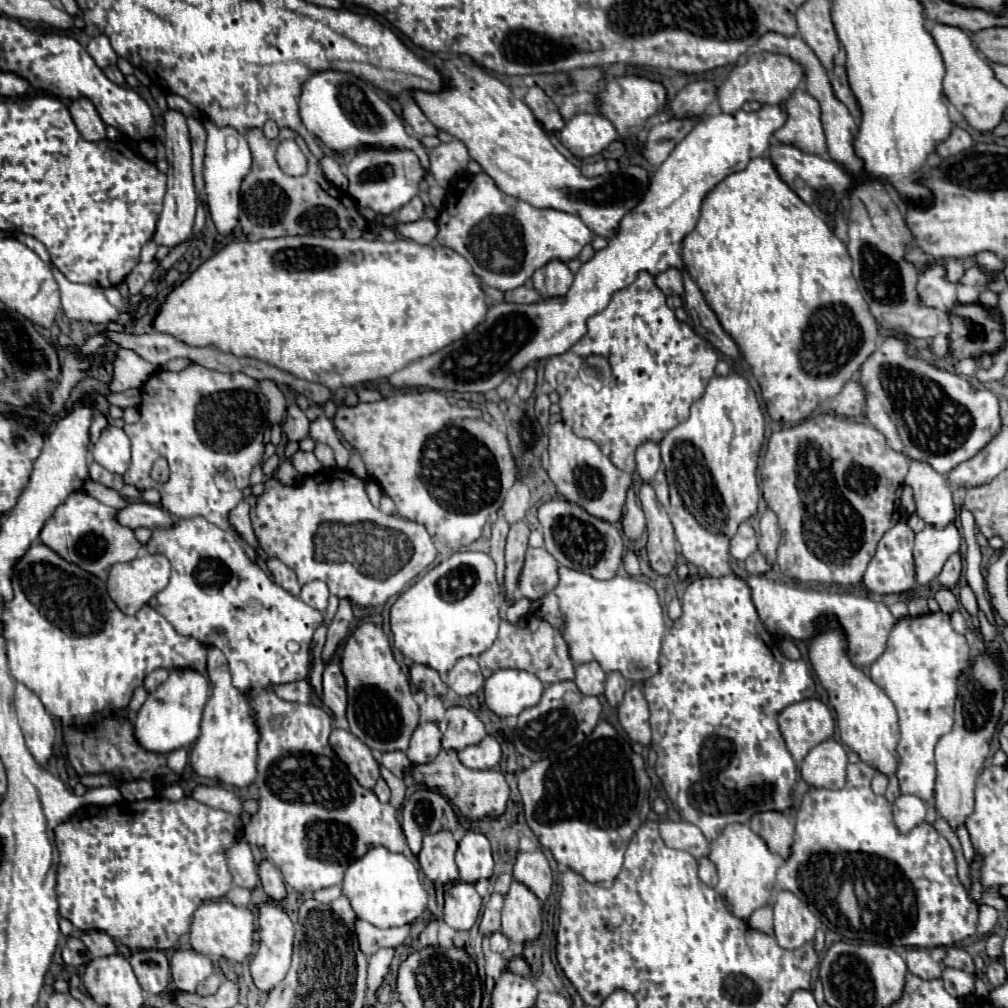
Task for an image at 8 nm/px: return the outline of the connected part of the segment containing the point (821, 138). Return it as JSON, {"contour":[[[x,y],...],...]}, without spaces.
{"contour":[[[793,91],[791,97],[783,103],[783,109],[787,113],[787,119],[783,123],[783,127],[779,127],[773,135],[787,145],[795,145],[797,149],[805,151],[805,153],[813,153],[813,155],[825,155],[827,153],[827,143],[825,143],[825,133],[821,127],[821,111],[819,111],[819,103],[805,91]]]}

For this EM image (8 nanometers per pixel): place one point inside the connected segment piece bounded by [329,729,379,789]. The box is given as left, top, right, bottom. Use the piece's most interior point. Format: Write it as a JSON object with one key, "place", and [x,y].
{"place":[355,754]}

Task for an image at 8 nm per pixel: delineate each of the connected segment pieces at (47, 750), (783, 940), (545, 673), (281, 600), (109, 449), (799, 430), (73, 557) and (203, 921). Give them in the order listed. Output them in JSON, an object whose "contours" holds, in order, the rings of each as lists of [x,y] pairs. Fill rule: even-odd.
{"contours":[[[[17,683],[15,707],[27,749],[39,765],[45,765],[53,755],[55,743],[55,725],[51,715],[45,711],[41,699],[23,683]]],[[[779,891],[773,905],[775,939],[783,949],[797,949],[813,941],[817,917],[791,891]]],[[[533,613],[525,615],[525,619],[519,621],[517,625],[511,625],[503,619],[495,643],[485,653],[481,653],[477,659],[479,659],[483,677],[491,675],[491,671],[495,671],[495,667],[529,671],[529,673],[537,675],[541,679],[541,683],[549,683],[549,685],[557,683],[557,681],[571,681],[575,677],[573,675],[575,665],[569,657],[569,649],[567,649],[567,643],[563,641],[563,635],[557,629],[553,629],[549,623],[537,619]]],[[[203,517],[177,519],[171,531],[153,531],[151,541],[147,543],[147,551],[161,553],[171,561],[169,585],[161,593],[157,593],[149,601],[149,605],[155,607],[179,635],[187,635],[199,639],[203,645],[213,645],[221,649],[229,661],[233,685],[239,691],[253,693],[269,689],[271,685],[307,679],[311,667],[311,639],[315,629],[323,623],[323,613],[287,593],[283,587],[271,581],[255,563],[251,563],[243,553],[233,529],[219,529]],[[215,627],[223,627],[227,635],[217,637]],[[291,641],[299,643],[297,653],[291,653],[287,649]]],[[[109,425],[101,431],[101,437],[93,445],[91,453],[107,471],[123,475],[131,463],[131,441],[121,427]]],[[[815,415],[811,419],[805,419],[793,427],[785,427],[781,431],[775,431],[769,437],[767,443],[767,451],[763,457],[763,467],[761,467],[761,481],[763,481],[763,495],[767,505],[777,513],[779,517],[779,525],[783,531],[783,541],[779,543],[777,549],[777,563],[781,567],[781,573],[791,577],[791,579],[799,579],[803,583],[807,581],[821,581],[821,583],[839,583],[839,585],[857,585],[863,579],[863,573],[871,561],[871,557],[875,555],[877,543],[881,541],[881,537],[885,535],[885,531],[889,531],[895,523],[897,523],[897,513],[899,513],[899,495],[903,489],[903,479],[907,475],[909,469],[909,459],[897,451],[893,451],[887,443],[885,437],[873,429],[867,423],[859,423],[855,419],[845,419],[845,417],[837,417],[837,415]]],[[[85,491],[71,493],[69,499],[57,507],[55,515],[47,521],[41,531],[41,543],[53,549],[65,561],[75,563],[83,571],[89,571],[91,575],[103,581],[107,579],[111,565],[119,561],[131,561],[143,549],[143,545],[135,539],[133,529],[117,521],[117,509],[99,503]]],[[[227,899],[207,901],[195,911],[195,919],[191,923],[189,933],[191,945],[195,951],[211,957],[221,959],[225,957],[229,963],[241,963],[255,951],[255,917],[253,911],[247,907],[235,907]]]]}

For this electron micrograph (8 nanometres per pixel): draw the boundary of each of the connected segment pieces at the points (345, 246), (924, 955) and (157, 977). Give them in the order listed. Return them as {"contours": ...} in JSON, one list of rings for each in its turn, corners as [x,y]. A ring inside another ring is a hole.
{"contours":[[[[281,237],[281,239],[261,239],[257,243],[251,241],[235,241],[223,247],[219,253],[215,253],[209,261],[199,265],[195,273],[189,275],[181,285],[177,285],[169,295],[165,305],[161,307],[161,313],[157,315],[153,327],[161,333],[169,333],[187,345],[215,345],[221,351],[231,351],[237,357],[257,357],[259,361],[265,361],[269,365],[275,365],[299,379],[315,381],[325,385],[331,393],[335,393],[339,387],[353,387],[363,381],[377,381],[393,375],[395,371],[403,369],[407,363],[427,357],[449,343],[463,339],[467,333],[471,333],[479,323],[485,321],[487,315],[487,303],[483,293],[481,279],[473,273],[471,265],[453,249],[441,247],[441,245],[421,245],[409,239],[397,239],[393,243],[381,241],[381,239],[329,239],[329,237]]],[[[909,949],[905,955],[905,963],[907,963],[907,969],[921,979],[937,979],[941,977],[941,971],[943,971],[941,965],[931,959],[927,949]]],[[[137,951],[131,955],[131,967],[139,985],[149,993],[163,993],[169,987],[169,961],[163,951]]]]}

